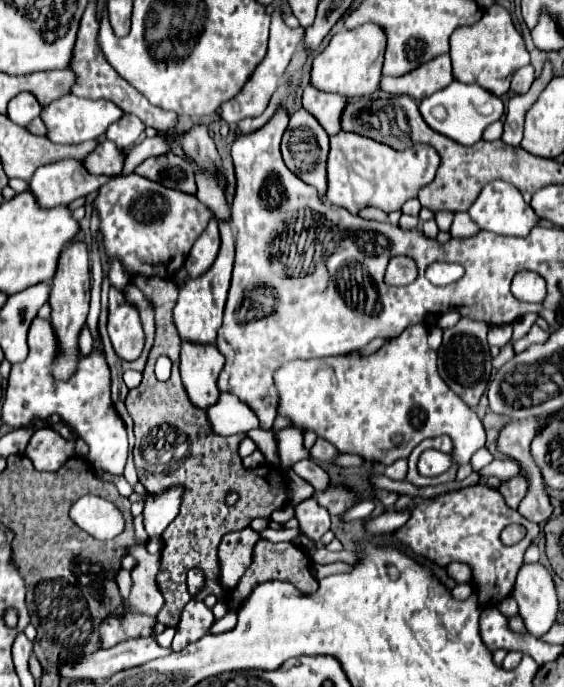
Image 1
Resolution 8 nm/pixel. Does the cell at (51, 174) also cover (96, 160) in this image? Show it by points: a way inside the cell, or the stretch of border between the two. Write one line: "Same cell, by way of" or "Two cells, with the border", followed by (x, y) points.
Two cells, with the border (82, 160), (84, 170), (87, 171), (88, 174), (96, 176), (104, 175), (112, 178)

